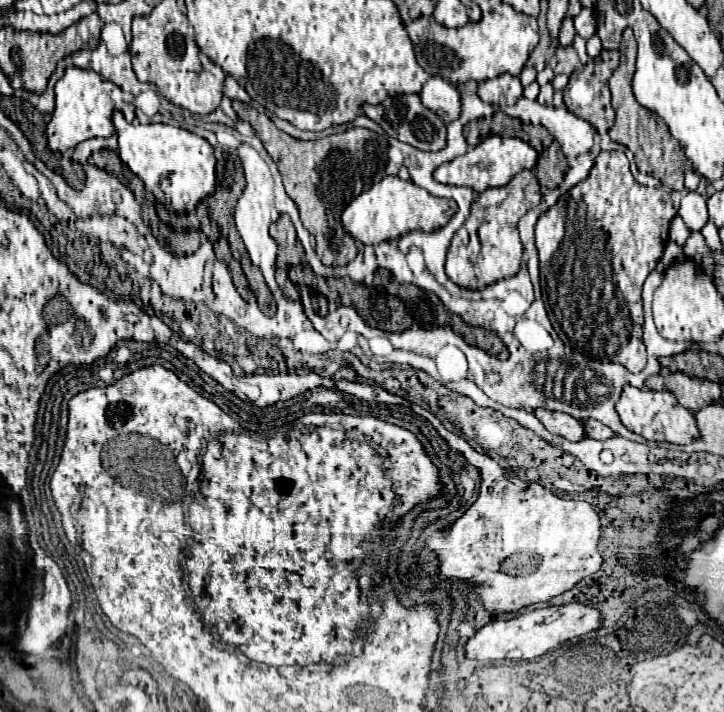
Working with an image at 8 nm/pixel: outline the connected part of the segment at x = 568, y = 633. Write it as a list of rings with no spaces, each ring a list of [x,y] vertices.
[[[569,603],[557,607],[559,617],[555,621],[545,621],[551,617],[551,607],[545,609],[533,609],[523,615],[517,615],[507,621],[493,621],[481,629],[467,641],[465,645],[465,655],[467,659],[477,659],[477,661],[501,661],[516,649],[516,660],[511,661],[520,663],[524,661],[539,661],[543,653],[549,649],[557,647],[559,643],[585,635],[589,631],[595,631],[601,627],[601,613],[595,607],[587,607],[581,603]]]

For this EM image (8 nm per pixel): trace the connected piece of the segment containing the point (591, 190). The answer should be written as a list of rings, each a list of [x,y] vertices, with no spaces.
[[[603,151],[599,153],[599,157],[595,159],[595,165],[589,173],[589,177],[579,183],[577,187],[573,187],[569,193],[565,193],[561,197],[561,201],[551,207],[547,213],[543,213],[537,221],[537,227],[535,227],[535,239],[537,239],[537,249],[539,249],[539,259],[541,259],[541,267],[557,267],[557,305],[563,313],[563,319],[561,319],[561,329],[563,333],[567,335],[567,339],[571,341],[571,347],[575,351],[579,351],[583,357],[589,357],[589,359],[595,359],[595,361],[613,361],[613,363],[621,363],[625,365],[631,373],[639,373],[645,365],[647,365],[647,353],[645,353],[645,343],[643,343],[643,301],[641,301],[641,289],[643,289],[643,283],[647,279],[647,275],[655,269],[657,261],[661,259],[663,255],[663,249],[665,249],[665,243],[669,241],[669,225],[673,221],[673,217],[677,215],[677,209],[673,207],[673,201],[671,201],[671,195],[669,191],[665,191],[663,187],[641,187],[631,171],[629,171],[629,161],[625,157],[623,151]]]

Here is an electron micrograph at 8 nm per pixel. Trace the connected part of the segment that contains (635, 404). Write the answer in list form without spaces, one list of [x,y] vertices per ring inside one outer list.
[[[625,385],[621,393],[621,401],[617,403],[617,413],[627,429],[643,435],[647,441],[667,441],[675,445],[687,445],[689,441],[701,437],[695,423],[695,415],[689,409],[681,407],[673,397],[673,393],[669,391],[647,391]]]

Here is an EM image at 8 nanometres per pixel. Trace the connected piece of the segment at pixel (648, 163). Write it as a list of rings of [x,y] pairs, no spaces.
[[[631,29],[623,31],[621,41],[621,63],[613,71],[613,77],[609,79],[611,95],[613,95],[613,109],[617,113],[615,125],[609,129],[609,137],[625,147],[629,147],[634,153],[635,161],[640,172],[649,174],[658,179],[669,191],[683,191],[684,173],[689,165],[678,141],[672,137],[665,122],[655,113],[641,107],[631,91],[631,79],[635,73],[635,57],[637,57],[637,43]]]

